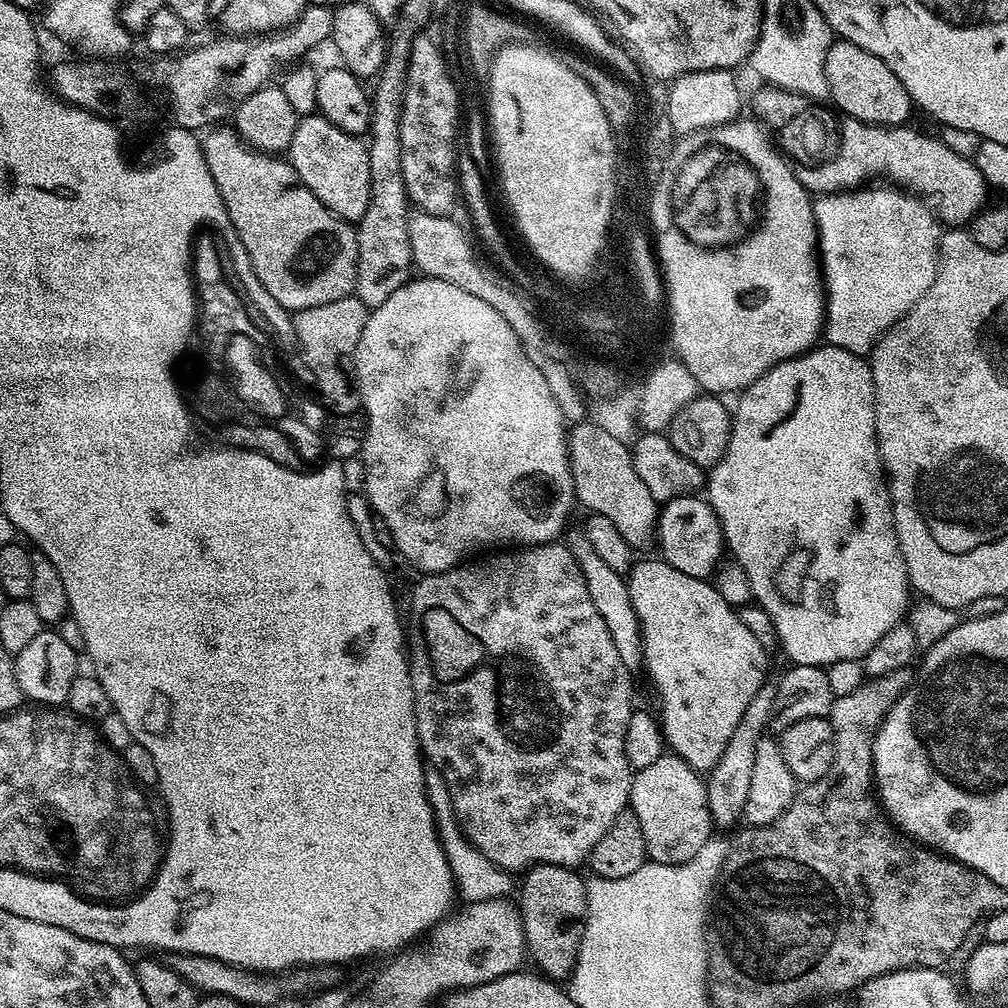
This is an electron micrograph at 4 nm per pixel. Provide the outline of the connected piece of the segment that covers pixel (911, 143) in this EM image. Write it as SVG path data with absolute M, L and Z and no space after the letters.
M845 119L840 125L840 145L831 160L825 160L815 169L816 176L803 177L804 187L812 194L827 194L855 190L867 185L875 176L889 176L891 183L903 186L907 191L930 202L937 217L948 226L964 226L976 213L989 203L990 185L984 180L978 166L971 159L955 153L946 146L939 135L927 136L913 126L885 126L883 124L864 124L860 120Z

